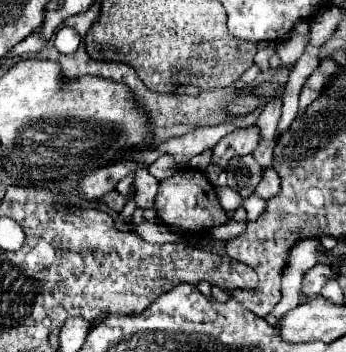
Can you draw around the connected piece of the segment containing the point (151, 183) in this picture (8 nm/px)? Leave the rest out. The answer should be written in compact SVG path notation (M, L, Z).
M137 171L135 177L135 187L137 187L137 195L135 195L135 205L139 209L151 209L155 195L157 195L157 187L159 181L149 173L149 171Z

